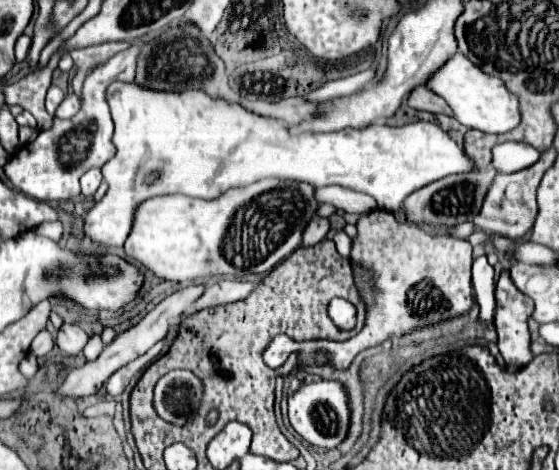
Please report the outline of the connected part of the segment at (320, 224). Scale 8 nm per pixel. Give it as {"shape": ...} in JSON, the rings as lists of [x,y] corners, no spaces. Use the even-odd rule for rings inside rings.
{"shape":[[[315,216],[315,218],[307,224],[307,228],[305,228],[305,232],[303,232],[303,246],[313,246],[313,244],[321,242],[321,240],[325,238],[325,234],[329,232],[329,228],[331,228],[329,218]]]}

